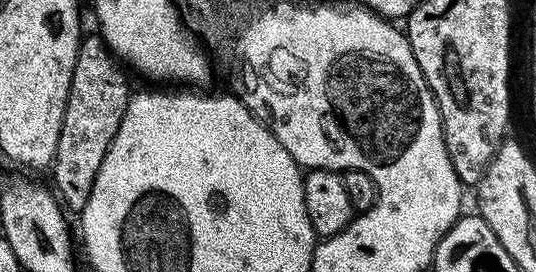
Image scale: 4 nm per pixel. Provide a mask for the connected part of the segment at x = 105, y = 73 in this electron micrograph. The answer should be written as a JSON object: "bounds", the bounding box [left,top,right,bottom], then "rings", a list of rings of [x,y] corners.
{"bounds":[51,35,131,214],"rings":[[[100,35],[82,36],[75,59],[75,71],[71,75],[71,91],[63,111],[59,147],[55,147],[51,166],[52,188],[70,214],[80,214],[87,207],[87,199],[91,199],[91,191],[99,175],[99,167],[103,167],[103,159],[119,131],[119,123],[123,123],[131,96],[124,72],[126,70],[109,52],[108,45]]]}

